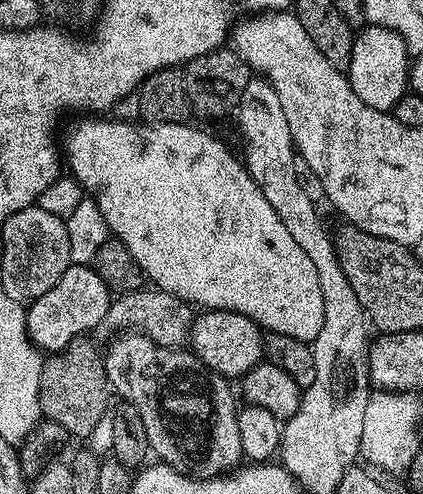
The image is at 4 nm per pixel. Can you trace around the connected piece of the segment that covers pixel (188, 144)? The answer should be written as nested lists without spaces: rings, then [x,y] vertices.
[[[80,118],[76,125],[68,132],[68,137],[63,137],[62,152],[66,157],[66,168],[70,176],[77,181],[89,197],[93,197],[102,212],[109,233],[115,239],[123,242],[126,250],[134,254],[134,262],[143,270],[145,277],[159,291],[174,294],[178,299],[185,300],[188,304],[200,310],[219,310],[222,312],[237,312],[254,323],[260,325],[265,333],[277,332],[293,336],[299,340],[310,342],[318,338],[318,330],[322,330],[322,286],[318,286],[318,270],[314,270],[314,262],[306,255],[306,250],[294,242],[290,230],[286,230],[282,218],[266,202],[258,182],[249,174],[245,161],[236,157],[222,141],[200,128],[191,128],[188,122],[179,124],[148,124],[115,118]]]

